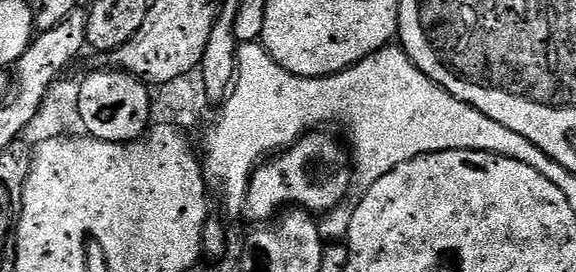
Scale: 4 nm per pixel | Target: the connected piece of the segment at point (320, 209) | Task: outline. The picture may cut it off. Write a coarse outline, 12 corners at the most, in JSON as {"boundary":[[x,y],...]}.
{"boundary":[[310,130],[253,169],[244,219],[336,208],[353,188],[346,145]]}

